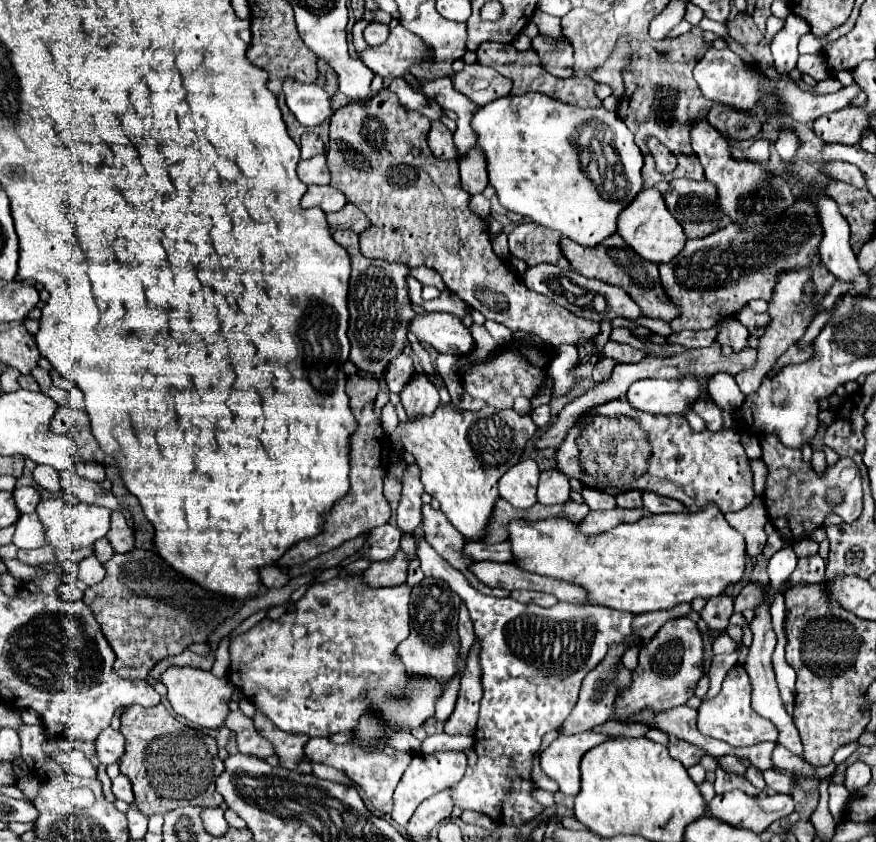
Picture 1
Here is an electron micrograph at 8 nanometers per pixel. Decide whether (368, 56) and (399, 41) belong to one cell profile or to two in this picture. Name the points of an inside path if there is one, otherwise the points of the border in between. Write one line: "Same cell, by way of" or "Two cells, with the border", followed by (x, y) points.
Same cell, by way of (389, 58)

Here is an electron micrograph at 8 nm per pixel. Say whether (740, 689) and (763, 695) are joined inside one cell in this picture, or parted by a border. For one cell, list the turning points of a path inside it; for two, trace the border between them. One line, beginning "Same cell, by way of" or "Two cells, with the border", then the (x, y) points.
Two cells, with the border (744, 666), (753, 688), (751, 697), (752, 710), (762, 716), (762, 718), (771, 720), (774, 726), (777, 726), (779, 732), (777, 742)

